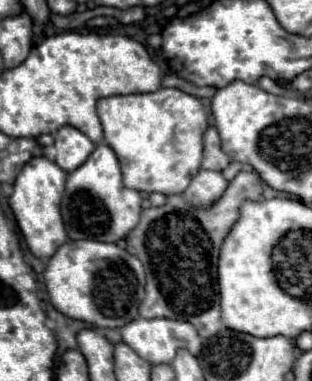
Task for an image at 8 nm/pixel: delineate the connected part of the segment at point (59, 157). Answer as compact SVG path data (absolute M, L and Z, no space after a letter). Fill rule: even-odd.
M62 126L56 132L54 148L56 148L56 156L54 156L56 164L62 166L62 170L72 172L72 170L76 170L92 154L94 144L78 128L74 128L74 126Z

